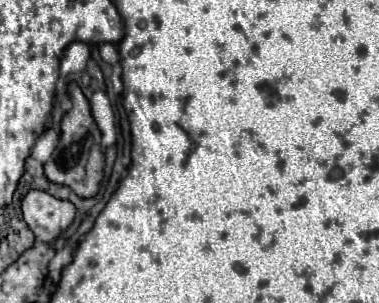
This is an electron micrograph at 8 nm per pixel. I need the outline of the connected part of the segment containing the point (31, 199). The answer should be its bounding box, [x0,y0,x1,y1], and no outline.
[23,190,75,254]

